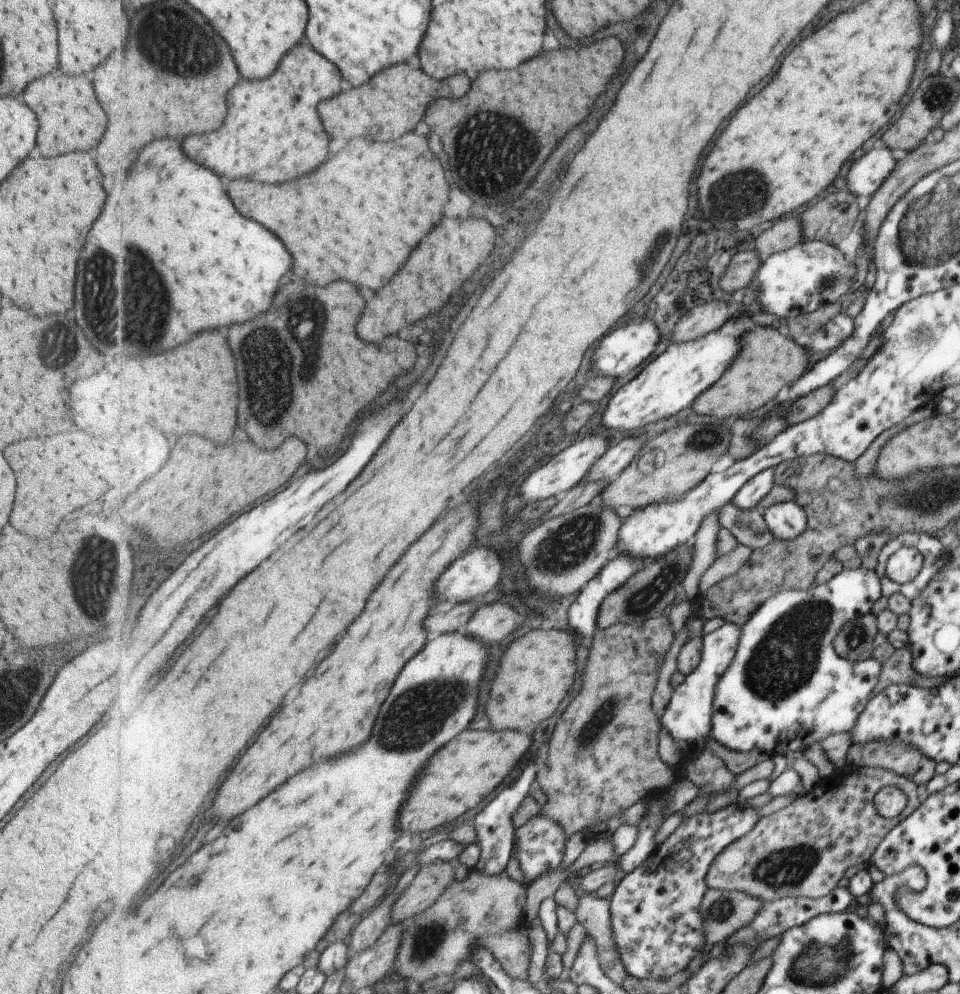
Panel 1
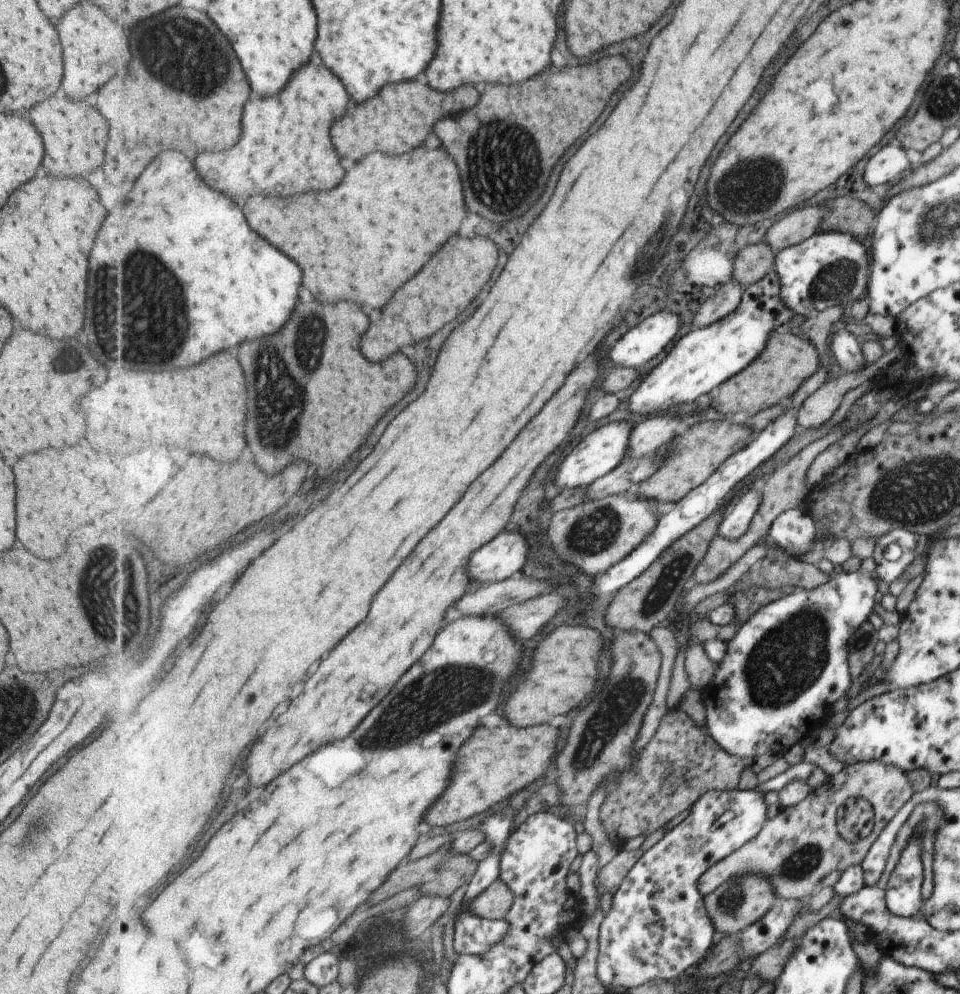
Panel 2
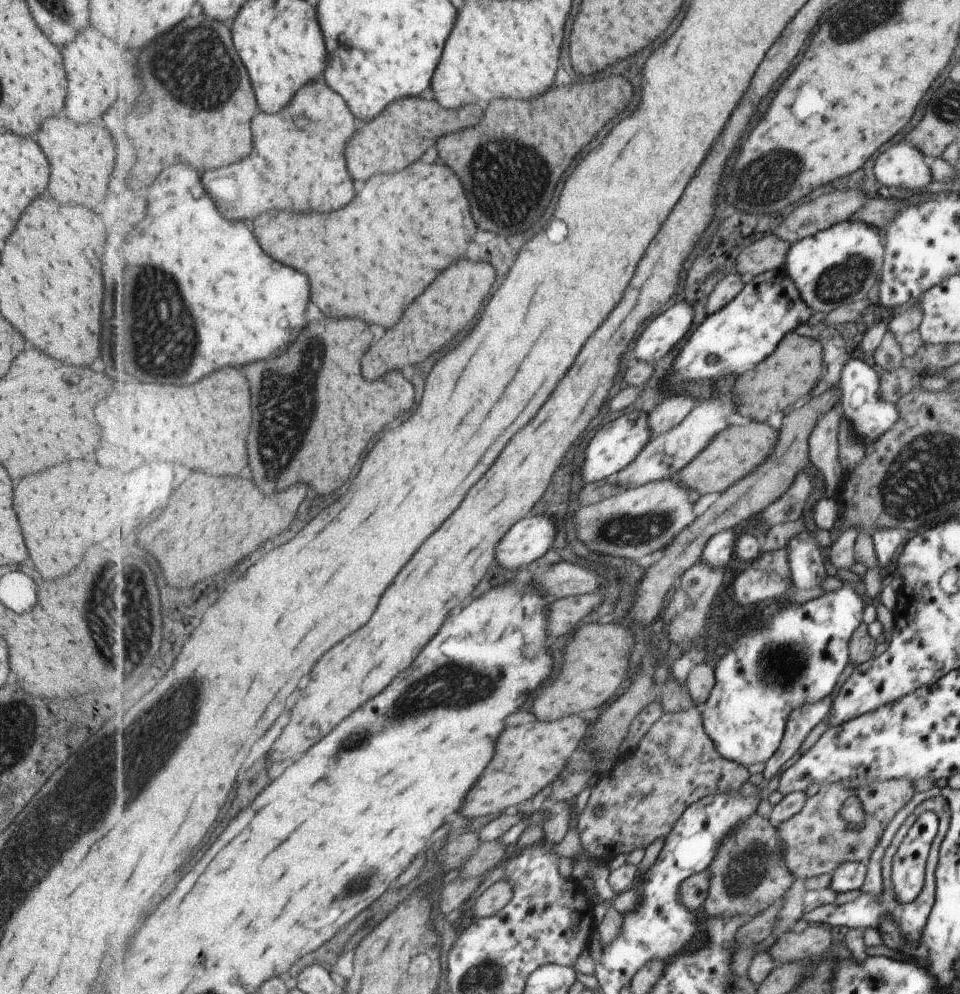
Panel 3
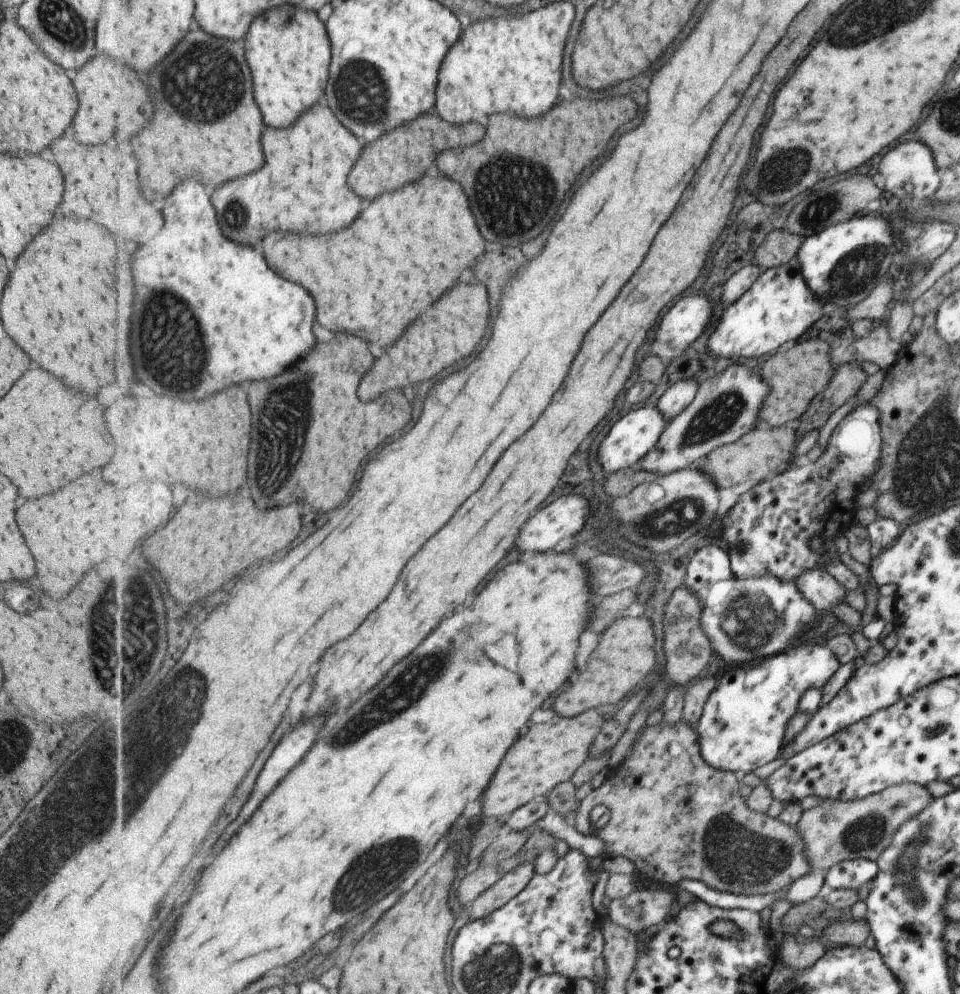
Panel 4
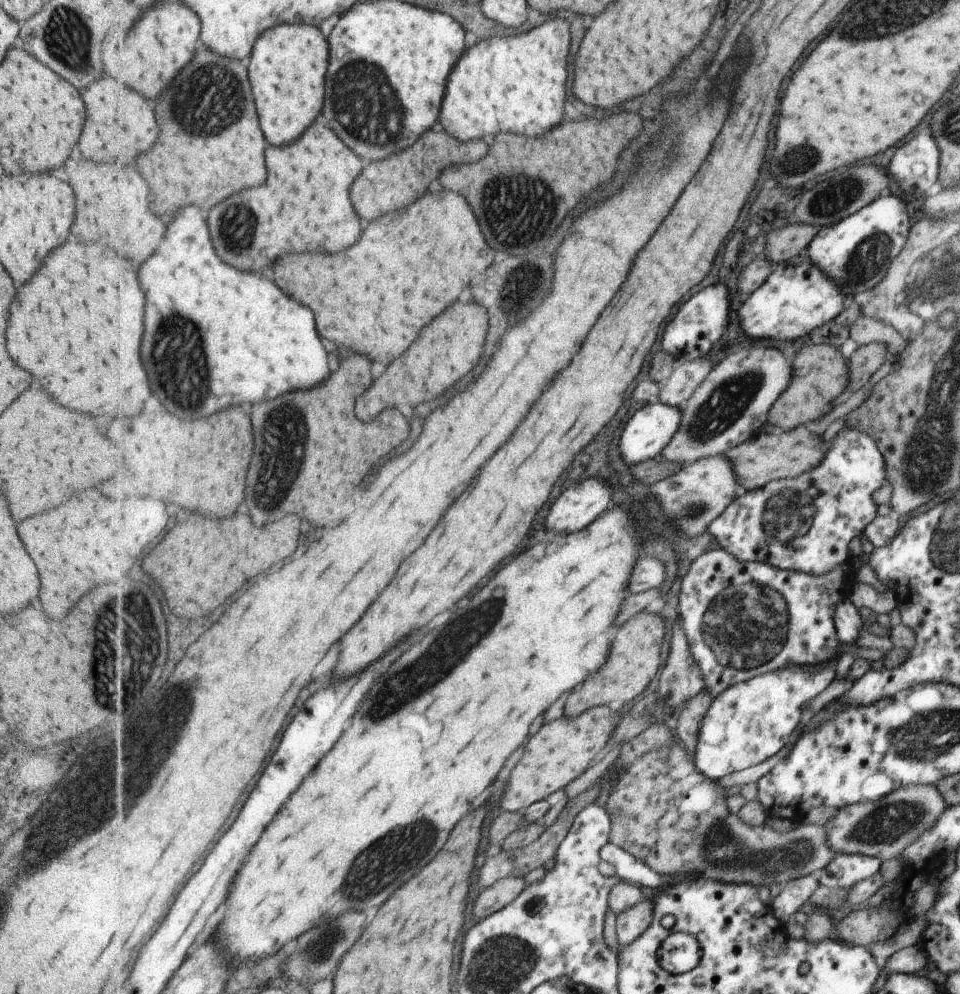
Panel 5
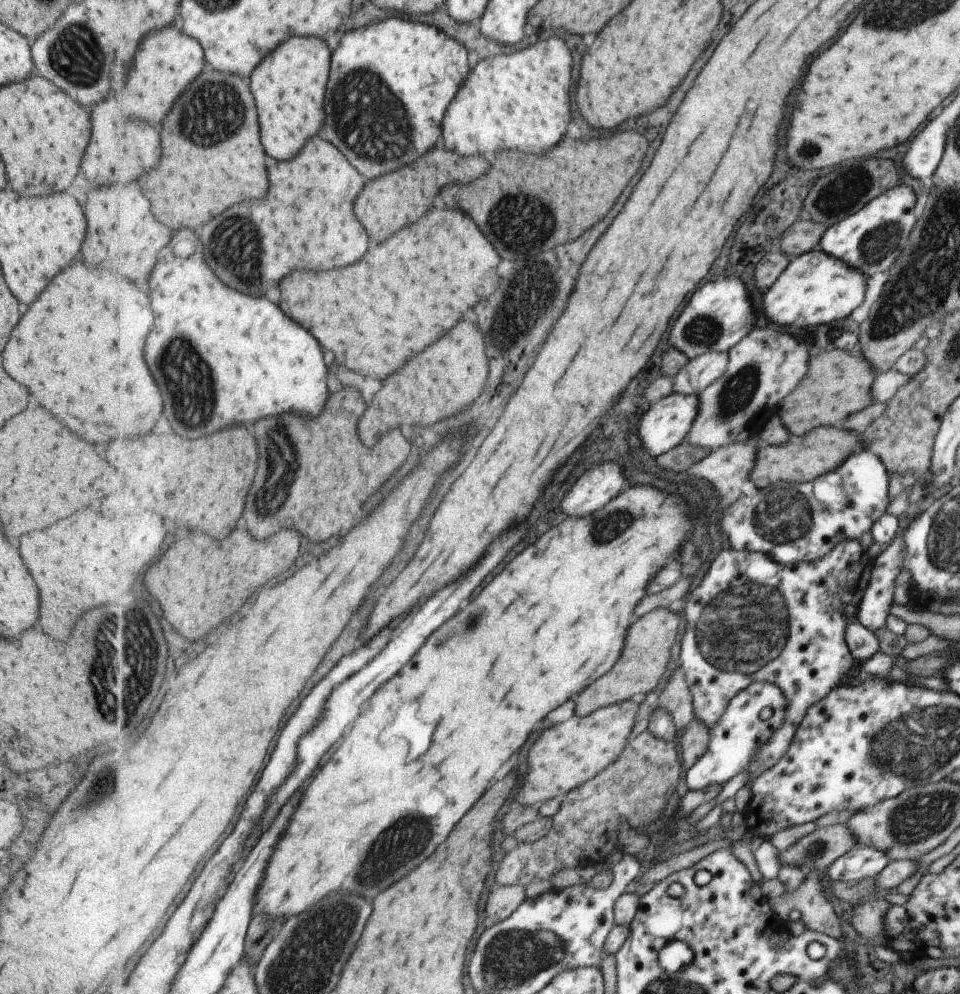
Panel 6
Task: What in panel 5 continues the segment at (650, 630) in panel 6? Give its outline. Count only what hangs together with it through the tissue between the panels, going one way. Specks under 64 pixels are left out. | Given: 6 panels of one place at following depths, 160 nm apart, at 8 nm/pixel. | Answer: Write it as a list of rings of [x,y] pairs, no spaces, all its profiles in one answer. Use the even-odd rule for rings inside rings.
[[[641,612],[631,618],[621,628],[616,628],[613,652],[603,668],[603,672],[597,672],[591,676],[591,684],[583,684],[581,690],[573,692],[567,702],[567,716],[581,716],[591,706],[599,707],[608,705],[613,700],[631,702],[637,696],[641,696],[647,686],[653,682],[653,678],[659,674],[661,668],[661,648],[665,638],[665,618],[658,614]]]

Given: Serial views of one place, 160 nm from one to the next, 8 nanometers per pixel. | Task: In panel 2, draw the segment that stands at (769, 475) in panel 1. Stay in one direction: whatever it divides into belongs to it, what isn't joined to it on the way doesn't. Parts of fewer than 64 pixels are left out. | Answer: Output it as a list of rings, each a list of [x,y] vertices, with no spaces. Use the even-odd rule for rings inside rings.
[[[753,486],[738,498],[719,529],[723,538],[738,540],[747,535],[763,502],[763,493],[762,487]]]

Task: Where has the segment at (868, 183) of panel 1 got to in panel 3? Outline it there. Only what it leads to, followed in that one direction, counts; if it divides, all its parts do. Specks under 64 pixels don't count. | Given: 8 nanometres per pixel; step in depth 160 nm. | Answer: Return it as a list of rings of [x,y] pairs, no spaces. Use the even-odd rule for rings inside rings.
[[[905,142],[881,152],[873,164],[873,174],[883,186],[903,191],[921,190],[931,182],[922,152]]]

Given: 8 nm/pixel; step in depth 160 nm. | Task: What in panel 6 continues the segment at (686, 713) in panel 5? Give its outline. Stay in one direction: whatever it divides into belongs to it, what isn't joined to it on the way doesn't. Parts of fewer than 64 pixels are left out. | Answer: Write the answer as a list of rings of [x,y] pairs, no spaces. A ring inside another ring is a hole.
[[[695,719],[679,737],[683,765],[687,770],[698,763],[709,750],[710,730],[706,724]]]

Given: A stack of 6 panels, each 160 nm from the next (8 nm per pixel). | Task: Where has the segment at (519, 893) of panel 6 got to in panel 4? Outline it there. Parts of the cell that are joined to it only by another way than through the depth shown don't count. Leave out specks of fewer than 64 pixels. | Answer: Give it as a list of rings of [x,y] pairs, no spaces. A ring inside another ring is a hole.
[[[522,864],[480,894],[469,907],[473,920],[482,919],[511,902],[536,875],[534,864]]]

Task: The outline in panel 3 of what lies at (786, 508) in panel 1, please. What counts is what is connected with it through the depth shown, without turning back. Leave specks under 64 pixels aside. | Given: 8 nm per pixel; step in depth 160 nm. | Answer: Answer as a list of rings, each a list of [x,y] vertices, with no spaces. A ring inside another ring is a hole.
[[[802,532],[785,547],[788,548],[787,562],[792,588],[807,590],[819,585],[828,576],[823,569],[824,562],[812,534]]]

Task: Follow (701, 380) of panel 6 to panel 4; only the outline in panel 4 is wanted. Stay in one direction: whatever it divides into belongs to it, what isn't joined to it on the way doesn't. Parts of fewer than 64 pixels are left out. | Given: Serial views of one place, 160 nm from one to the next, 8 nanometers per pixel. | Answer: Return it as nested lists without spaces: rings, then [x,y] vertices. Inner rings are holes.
[[[689,376],[688,379],[669,386],[660,396],[657,406],[668,420],[673,420],[695,400],[699,387],[700,384]]]

